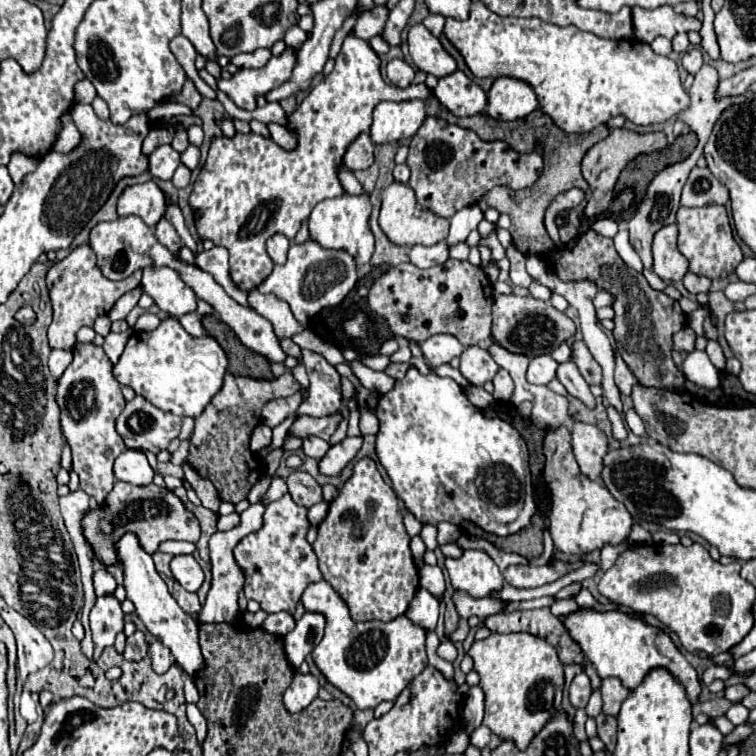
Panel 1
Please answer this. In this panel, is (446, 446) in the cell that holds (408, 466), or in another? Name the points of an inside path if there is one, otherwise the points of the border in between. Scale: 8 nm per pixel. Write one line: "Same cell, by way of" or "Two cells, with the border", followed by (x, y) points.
Same cell, by way of (413, 456)

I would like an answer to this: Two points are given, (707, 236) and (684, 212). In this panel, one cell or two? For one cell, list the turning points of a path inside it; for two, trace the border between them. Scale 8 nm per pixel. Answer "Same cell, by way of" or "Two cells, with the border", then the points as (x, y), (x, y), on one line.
Same cell, by way of (686, 222)

